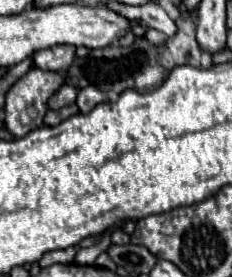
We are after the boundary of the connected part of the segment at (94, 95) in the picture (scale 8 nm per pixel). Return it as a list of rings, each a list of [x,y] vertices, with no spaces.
[[[93,86],[81,88],[79,94],[77,94],[77,106],[79,106],[79,110],[81,110],[83,114],[87,114],[89,110],[93,110],[93,106],[97,106],[97,104],[101,104],[101,102],[105,102],[105,100],[107,100],[105,94],[99,92],[99,90],[93,88]]]

